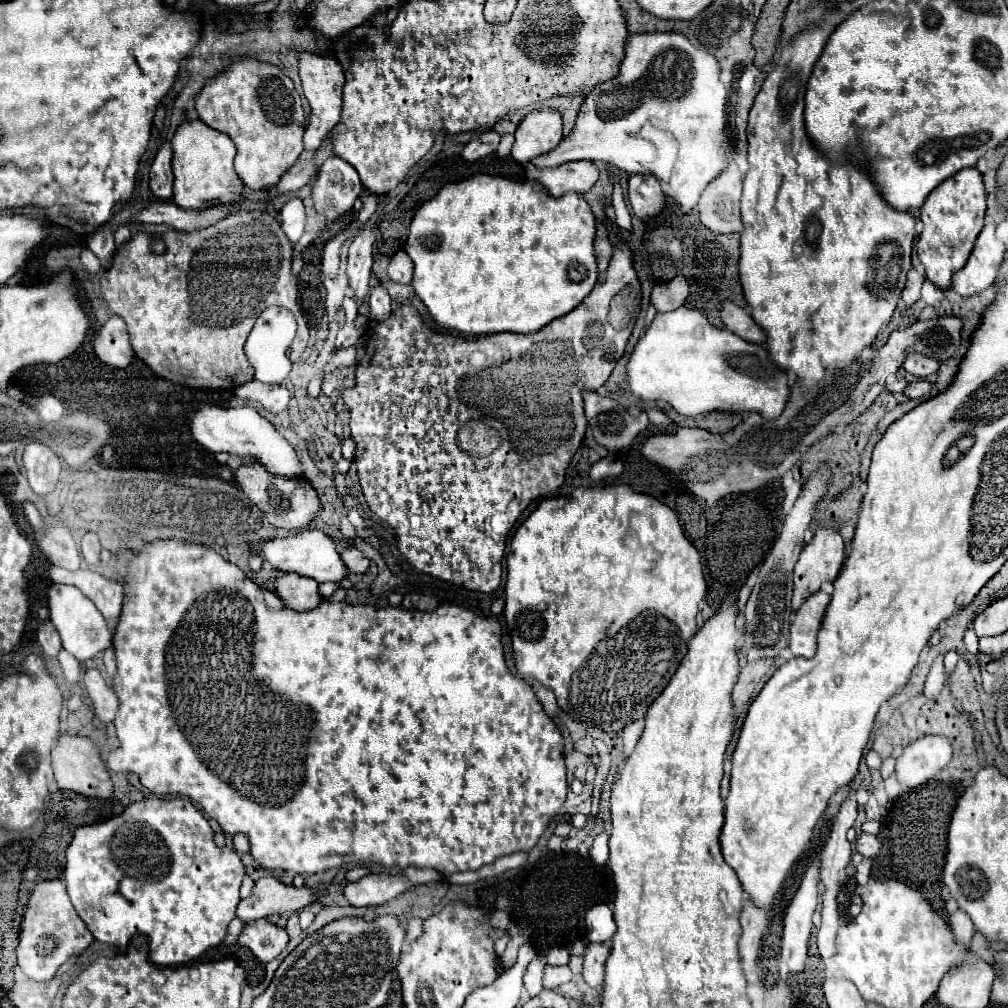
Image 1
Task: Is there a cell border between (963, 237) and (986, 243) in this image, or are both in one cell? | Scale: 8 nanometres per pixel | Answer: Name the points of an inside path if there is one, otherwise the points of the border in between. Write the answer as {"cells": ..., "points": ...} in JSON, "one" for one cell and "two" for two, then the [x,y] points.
{"cells":"two","points":[[951,288],[953,276],[968,262],[969,256],[975,247],[976,239],[982,232],[987,220]]}

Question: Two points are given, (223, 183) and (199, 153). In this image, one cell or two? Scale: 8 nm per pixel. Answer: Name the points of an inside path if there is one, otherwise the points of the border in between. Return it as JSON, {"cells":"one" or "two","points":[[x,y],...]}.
{"cells":"one","points":[[215,163]]}

